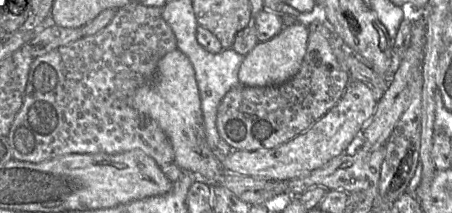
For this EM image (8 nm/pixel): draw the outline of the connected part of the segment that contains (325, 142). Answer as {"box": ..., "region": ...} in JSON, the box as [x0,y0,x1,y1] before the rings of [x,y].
{"box":[221,80,377,180],"region":[[[350,80],[341,99],[308,130],[292,140],[272,149],[256,151],[233,150],[221,162],[226,172],[261,180],[295,179],[309,174],[345,152],[356,135],[362,132],[370,121],[377,100],[372,89],[364,82]]]}

